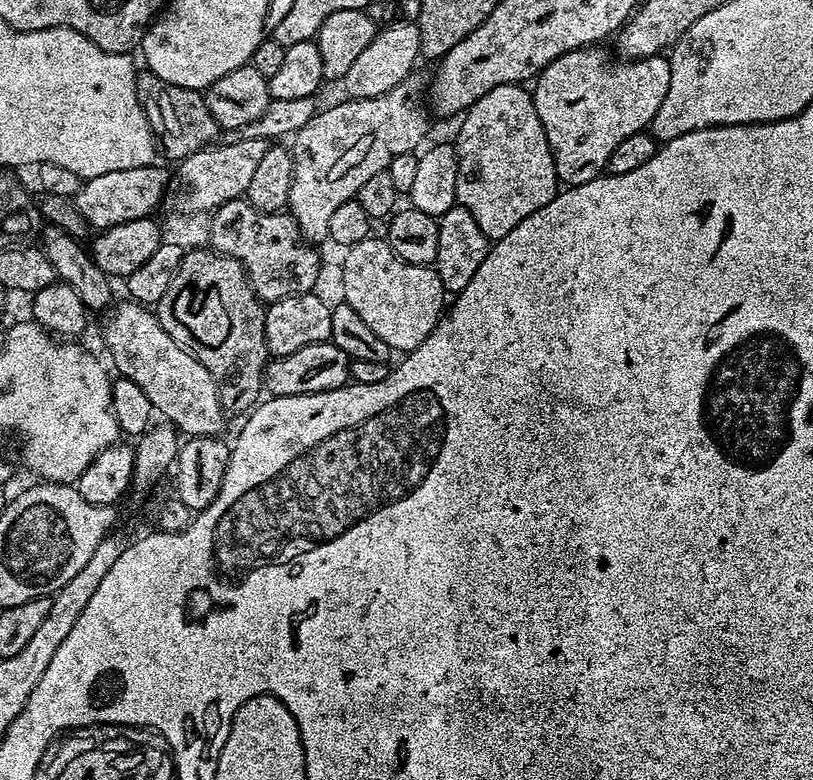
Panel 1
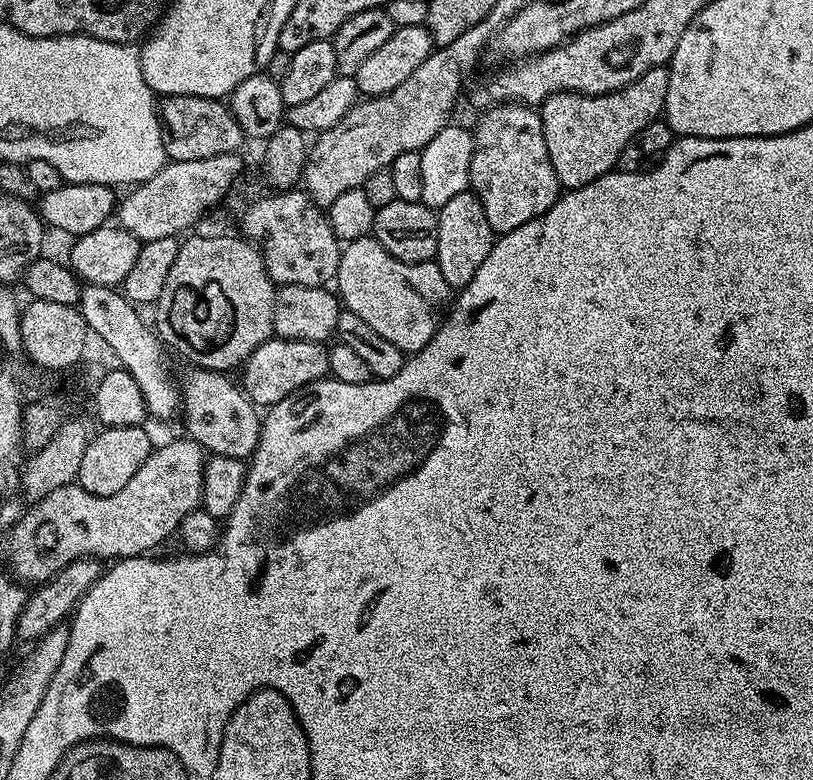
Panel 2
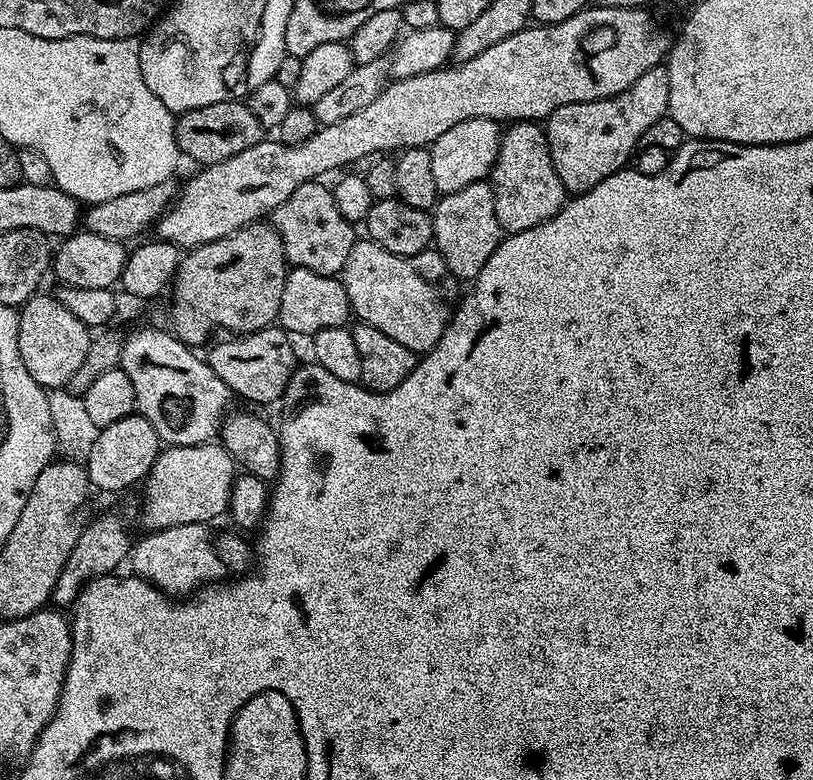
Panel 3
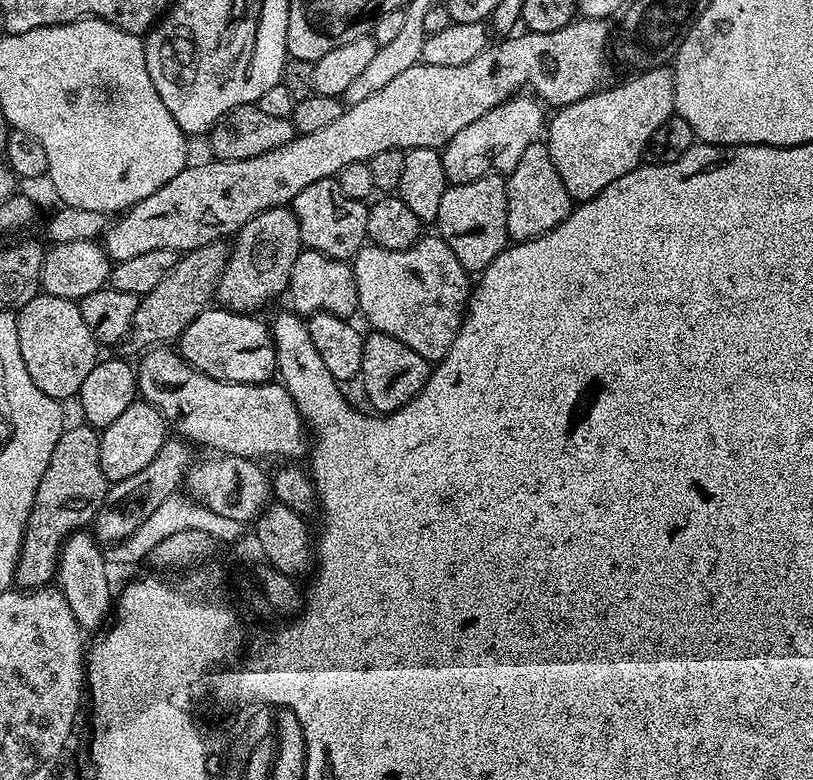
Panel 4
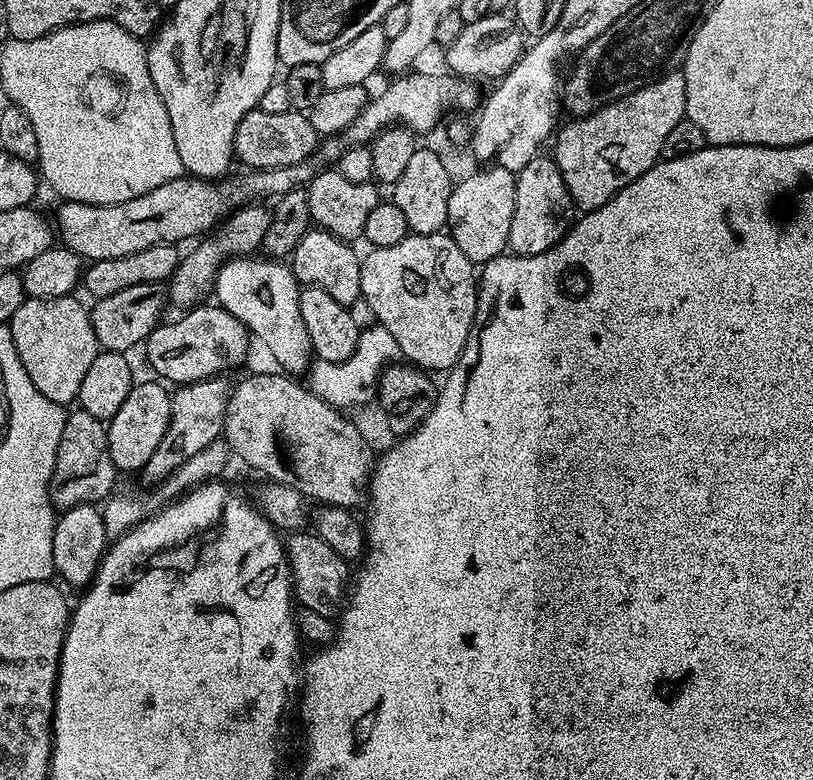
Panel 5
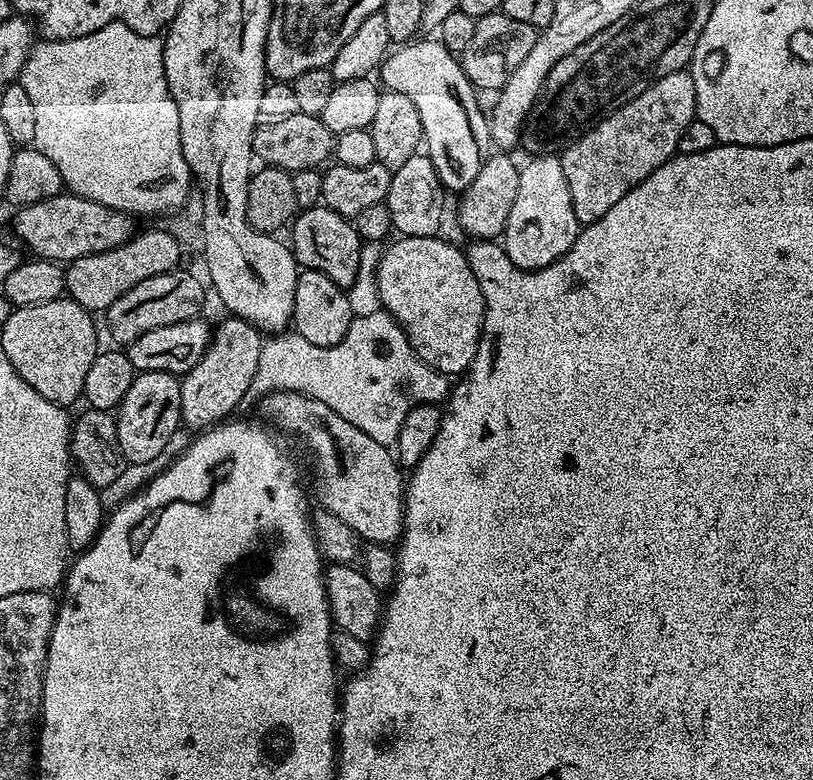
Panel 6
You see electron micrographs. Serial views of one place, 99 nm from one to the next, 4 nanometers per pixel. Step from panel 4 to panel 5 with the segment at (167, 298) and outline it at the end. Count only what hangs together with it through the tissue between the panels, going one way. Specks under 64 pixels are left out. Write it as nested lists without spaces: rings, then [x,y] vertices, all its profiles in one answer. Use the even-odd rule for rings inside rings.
[[[254,202],[237,209],[217,231],[218,238],[210,236],[201,239],[196,249],[181,257],[180,265],[168,284],[168,300],[171,305],[173,303],[180,308],[178,310],[197,307],[215,291],[216,278],[226,258],[253,255],[263,245],[266,230],[272,221],[271,211],[264,206]]]

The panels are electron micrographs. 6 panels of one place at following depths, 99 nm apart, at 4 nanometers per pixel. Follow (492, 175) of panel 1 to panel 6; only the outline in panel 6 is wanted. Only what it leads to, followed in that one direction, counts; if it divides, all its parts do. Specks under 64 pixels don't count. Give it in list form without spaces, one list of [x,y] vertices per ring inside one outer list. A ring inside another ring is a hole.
[[[559,155],[532,156],[519,165],[519,170],[518,194],[514,206],[510,206],[510,218],[506,218],[502,247],[514,266],[527,272],[538,272],[562,259],[566,250],[574,246],[582,225],[574,214],[570,186],[566,186]]]

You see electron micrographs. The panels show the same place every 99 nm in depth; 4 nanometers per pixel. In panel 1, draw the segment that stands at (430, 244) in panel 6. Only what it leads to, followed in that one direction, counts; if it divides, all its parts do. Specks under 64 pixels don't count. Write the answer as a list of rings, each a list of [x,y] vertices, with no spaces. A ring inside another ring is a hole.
[[[369,238],[358,242],[343,253],[344,273],[340,276],[340,284],[344,287],[342,300],[352,307],[354,314],[358,314],[362,322],[366,322],[366,326],[370,326],[370,330],[374,330],[374,334],[378,334],[378,338],[382,338],[382,342],[386,342],[388,349],[396,351],[397,348],[400,354],[407,354],[422,346],[422,342],[426,342],[441,316],[445,315],[446,293],[442,278],[438,278],[435,267],[406,262],[398,258],[398,254],[394,254],[387,239],[376,239]]]

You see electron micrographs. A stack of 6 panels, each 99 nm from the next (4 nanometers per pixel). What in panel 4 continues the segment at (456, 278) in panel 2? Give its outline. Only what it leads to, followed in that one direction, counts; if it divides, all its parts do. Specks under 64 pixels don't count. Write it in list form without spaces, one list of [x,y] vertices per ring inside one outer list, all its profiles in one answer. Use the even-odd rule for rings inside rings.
[[[489,174],[482,178],[474,178],[474,182],[449,186],[442,194],[442,202],[438,206],[435,231],[440,239],[446,242],[446,246],[450,246],[450,250],[454,250],[454,258],[458,258],[464,271],[469,274],[483,272],[485,266],[510,244],[508,227],[506,226],[506,190],[508,186],[503,175],[496,175]]]

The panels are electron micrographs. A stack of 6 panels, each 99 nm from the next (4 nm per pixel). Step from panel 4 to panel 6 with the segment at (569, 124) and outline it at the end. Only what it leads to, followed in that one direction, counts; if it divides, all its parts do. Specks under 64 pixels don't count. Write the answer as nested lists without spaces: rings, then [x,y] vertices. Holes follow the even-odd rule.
[[[685,70],[654,81],[638,98],[626,102],[626,106],[614,110],[583,136],[571,141],[559,158],[578,222],[582,226],[598,222],[614,202],[677,155],[682,130],[695,119],[694,78],[691,71]]]

